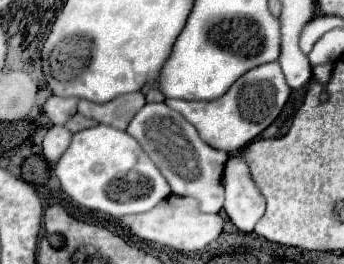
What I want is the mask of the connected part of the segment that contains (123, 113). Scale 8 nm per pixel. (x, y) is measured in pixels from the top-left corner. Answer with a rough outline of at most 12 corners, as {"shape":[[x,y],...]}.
{"shape":[[142,92],[106,104],[80,100],[78,112],[100,124],[126,130],[146,104]]}

